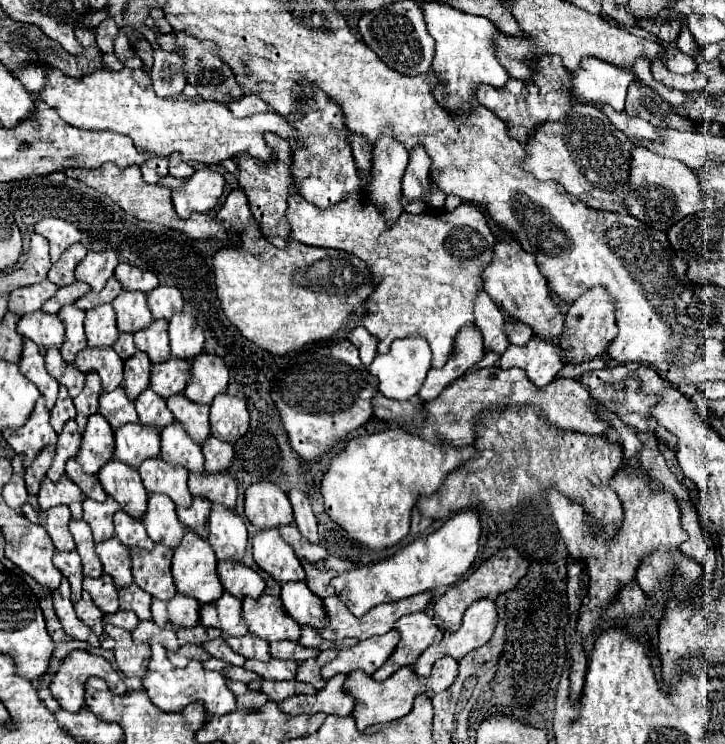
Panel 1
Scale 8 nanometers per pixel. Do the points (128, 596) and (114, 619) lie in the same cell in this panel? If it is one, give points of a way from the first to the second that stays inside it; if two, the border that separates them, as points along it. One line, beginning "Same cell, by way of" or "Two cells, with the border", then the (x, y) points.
Two cells, with the border (120, 610), (135, 612), (140, 620)

